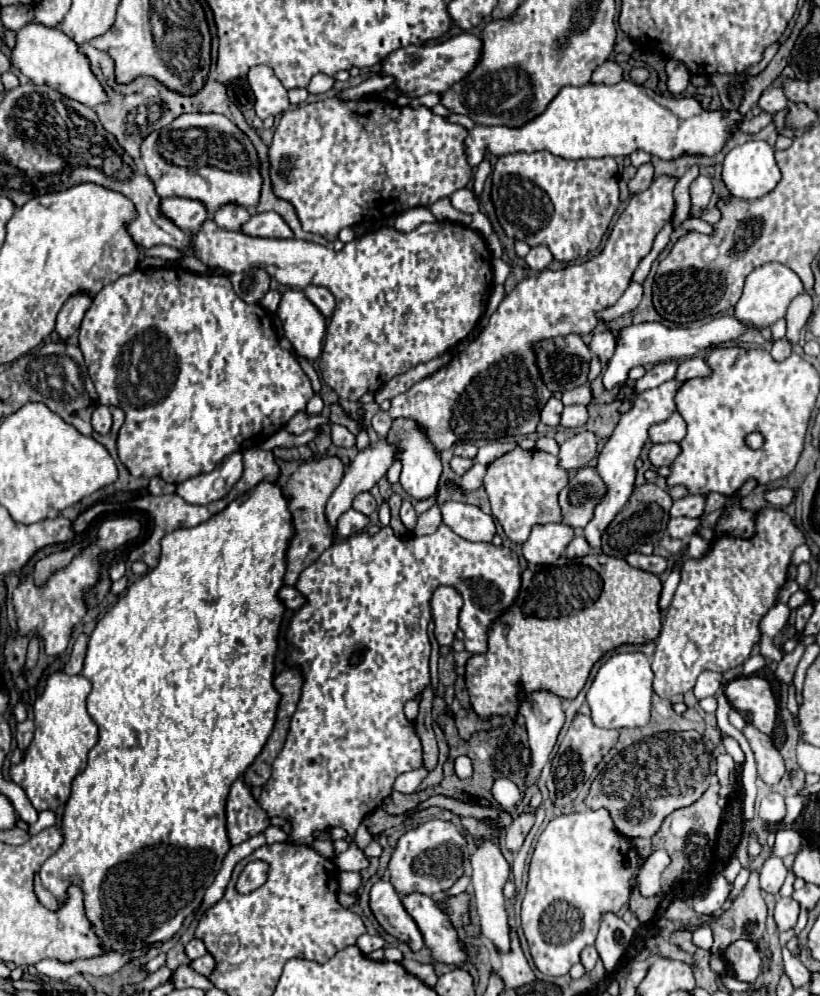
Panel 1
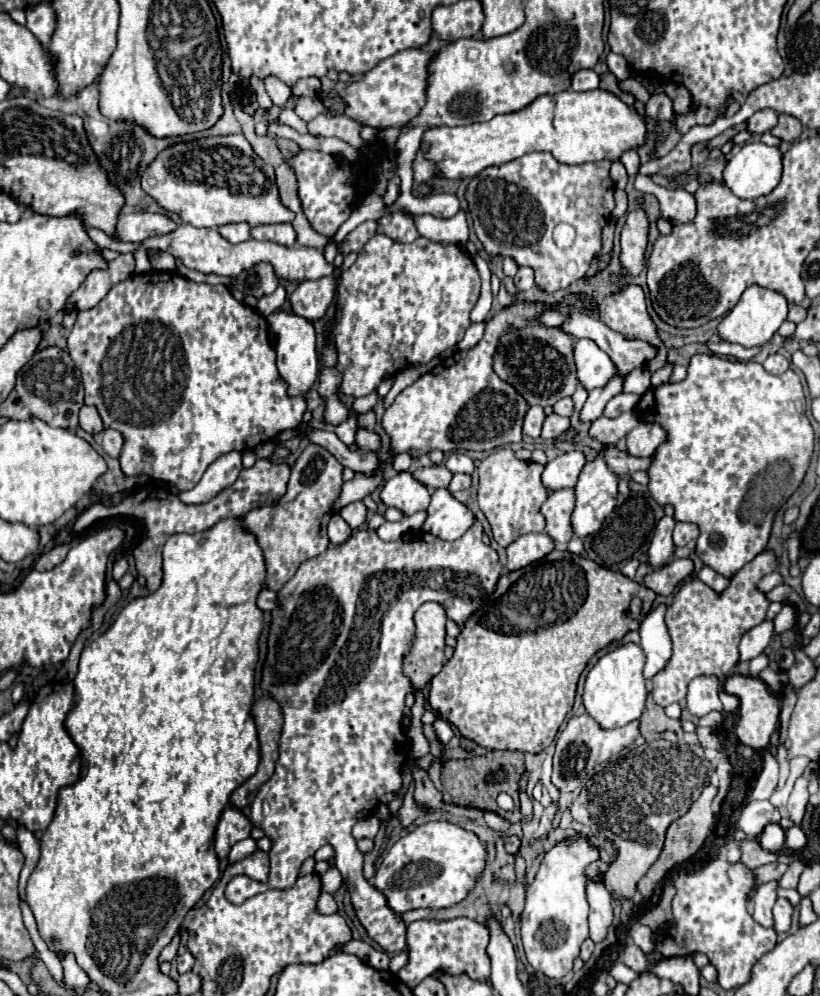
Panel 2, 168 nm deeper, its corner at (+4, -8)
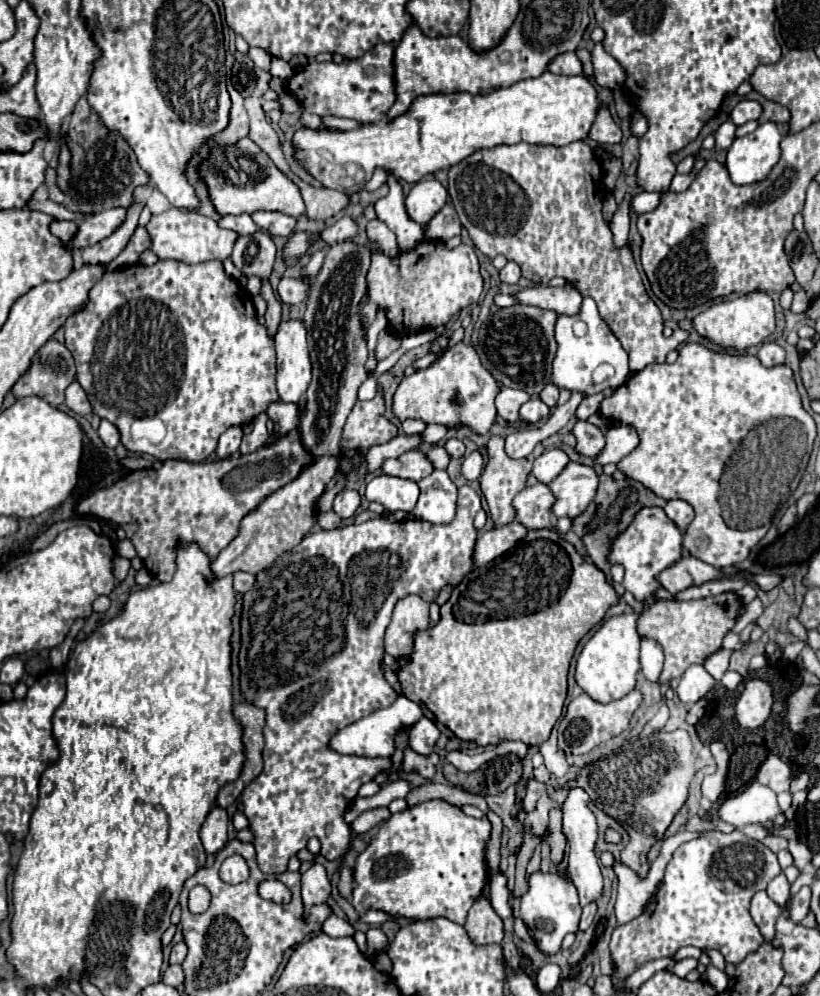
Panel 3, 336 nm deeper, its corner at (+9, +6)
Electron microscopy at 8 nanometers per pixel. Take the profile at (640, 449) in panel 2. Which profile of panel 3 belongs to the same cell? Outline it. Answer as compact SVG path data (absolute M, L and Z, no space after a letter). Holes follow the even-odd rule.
M612 426L606 432L606 450L596 458L598 464L620 462L638 446L638 434L632 426Z

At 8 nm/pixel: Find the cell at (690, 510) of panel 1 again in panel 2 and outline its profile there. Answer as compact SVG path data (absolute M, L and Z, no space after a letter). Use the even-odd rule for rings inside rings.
M663 516L655 528L655 536L651 538L651 544L645 552L647 556L647 564L651 568L663 568L665 564L669 564L673 560L673 540L671 540L671 532L673 532L675 520L669 516Z

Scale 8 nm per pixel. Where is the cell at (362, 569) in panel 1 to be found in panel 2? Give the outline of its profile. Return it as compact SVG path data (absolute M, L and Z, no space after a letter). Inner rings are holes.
M475 520L469 532L455 542L445 542L423 530L411 530L395 542L383 542L377 532L361 528L341 546L331 546L323 554L303 562L295 576L277 592L281 608L277 606L271 612L261 690L279 702L283 712L283 732L275 774L259 788L249 814L253 826L261 828L273 842L269 850L271 872L265 886L279 890L291 888L299 866L311 856L311 848L331 844L335 850L333 864L349 888L351 904L359 922L367 934L391 954L405 950L407 926L395 912L391 912L385 896L363 878L363 854L357 848L357 840L351 836L351 828L359 818L375 812L383 794L401 788L401 766L407 760L407 736L401 730L401 716L405 694L413 692L411 682L403 674L401 662L413 642L415 610L431 600L441 604L447 616L463 626L495 590L503 566L497 552L483 544L479 530L483 530L483 526Z

